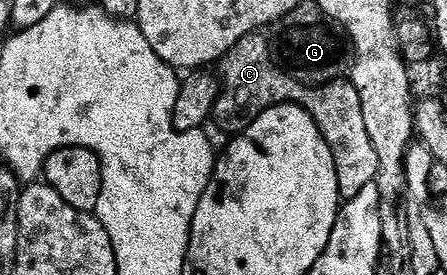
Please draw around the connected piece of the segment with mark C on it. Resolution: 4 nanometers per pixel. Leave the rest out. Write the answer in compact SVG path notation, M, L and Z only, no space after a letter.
M260 32L243 36L224 57L222 67L224 74L222 73L222 87L214 109L214 120L229 134L244 132L269 106L277 102L301 104L316 119L317 126L336 156L341 201L358 198L358 194L362 194L362 190L366 190L366 186L373 184L379 177L378 150L374 148L374 142L370 140L370 133L366 130L362 98L351 82L305 86L295 78L284 80L272 57L272 48Z

